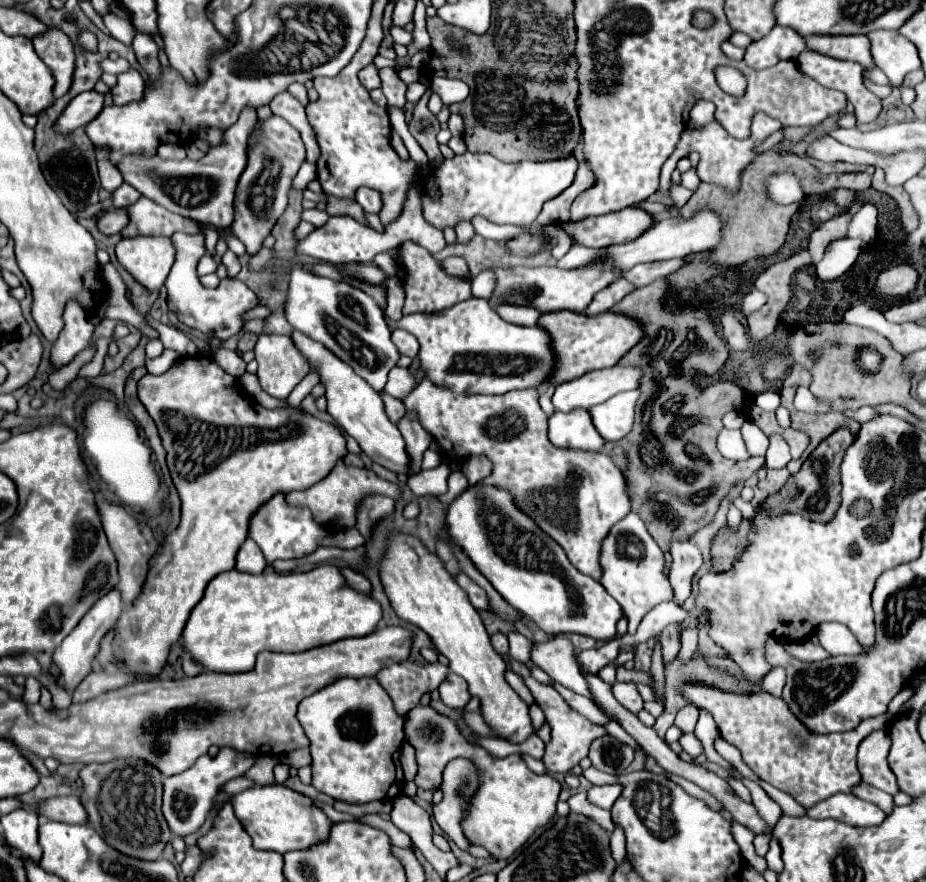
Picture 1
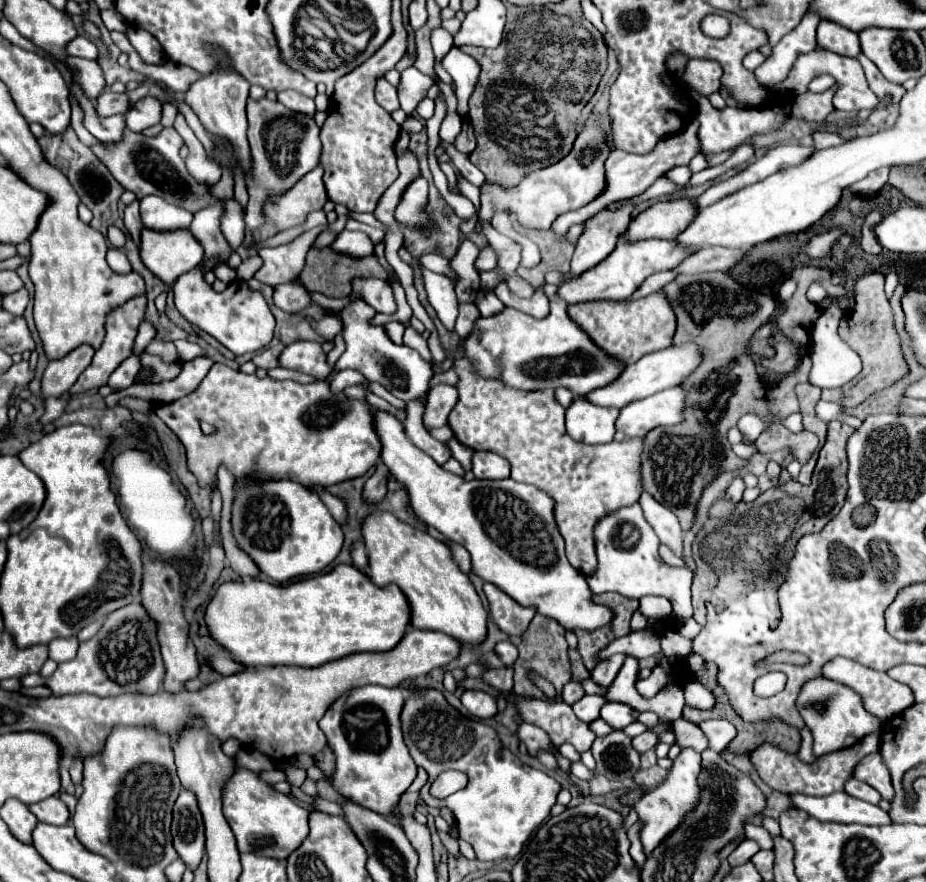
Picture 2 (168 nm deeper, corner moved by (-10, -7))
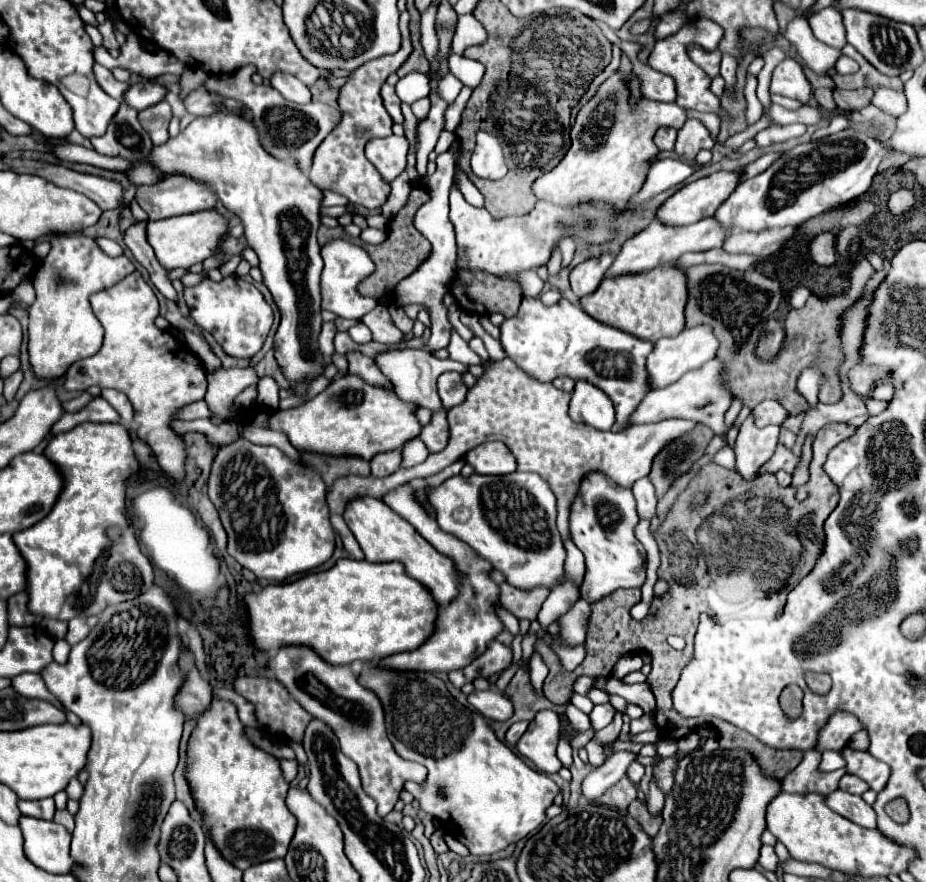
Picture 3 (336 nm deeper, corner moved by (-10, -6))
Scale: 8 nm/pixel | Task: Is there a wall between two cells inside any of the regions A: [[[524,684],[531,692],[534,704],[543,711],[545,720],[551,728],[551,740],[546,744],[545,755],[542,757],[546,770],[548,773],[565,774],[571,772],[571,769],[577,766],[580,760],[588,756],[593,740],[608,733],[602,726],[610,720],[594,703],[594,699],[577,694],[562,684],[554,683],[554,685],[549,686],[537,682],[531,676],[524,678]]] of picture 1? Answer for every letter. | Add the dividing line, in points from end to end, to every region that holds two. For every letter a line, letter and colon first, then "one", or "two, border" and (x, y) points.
A: two, border (554, 685), (554, 689), (571, 707), (584, 715), (592, 723), (601, 726)

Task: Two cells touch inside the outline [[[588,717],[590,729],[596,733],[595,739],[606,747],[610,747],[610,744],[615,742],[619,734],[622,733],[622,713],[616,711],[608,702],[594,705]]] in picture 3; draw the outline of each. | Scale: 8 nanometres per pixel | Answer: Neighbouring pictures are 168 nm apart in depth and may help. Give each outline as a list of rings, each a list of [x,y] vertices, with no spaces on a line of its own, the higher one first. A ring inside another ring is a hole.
[[[608,702],[596,706],[594,705],[594,708],[591,709],[591,713],[588,715],[590,729],[596,733],[602,728],[609,726],[609,723],[613,721],[615,711],[615,708],[613,708]]]
[[[615,711],[613,721],[609,723],[609,726],[602,728],[594,735],[596,740],[606,745],[606,747],[610,747],[612,742],[617,740],[617,737],[620,733],[622,733],[622,713],[619,711]]]

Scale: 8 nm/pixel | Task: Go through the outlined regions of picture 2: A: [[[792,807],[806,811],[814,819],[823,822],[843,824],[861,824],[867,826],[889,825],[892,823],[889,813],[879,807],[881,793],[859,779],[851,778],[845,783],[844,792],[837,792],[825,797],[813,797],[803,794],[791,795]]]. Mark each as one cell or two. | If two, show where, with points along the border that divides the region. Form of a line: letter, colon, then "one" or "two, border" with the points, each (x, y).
A: two, border (844, 792), (861, 799), (878, 805)

